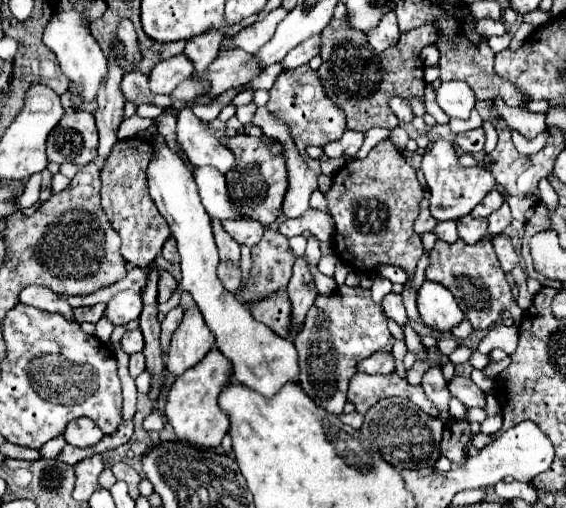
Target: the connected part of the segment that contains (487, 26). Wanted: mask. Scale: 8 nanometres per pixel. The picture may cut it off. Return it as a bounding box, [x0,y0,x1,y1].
[475,19,505,38]

